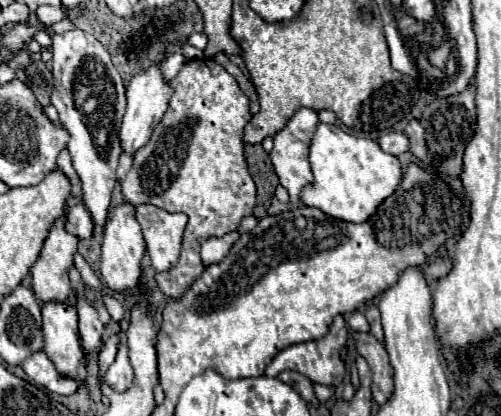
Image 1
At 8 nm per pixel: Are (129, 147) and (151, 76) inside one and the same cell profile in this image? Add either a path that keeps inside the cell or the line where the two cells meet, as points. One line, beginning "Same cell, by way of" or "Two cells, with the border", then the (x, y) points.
Same cell, by way of (129, 142), (146, 107)

